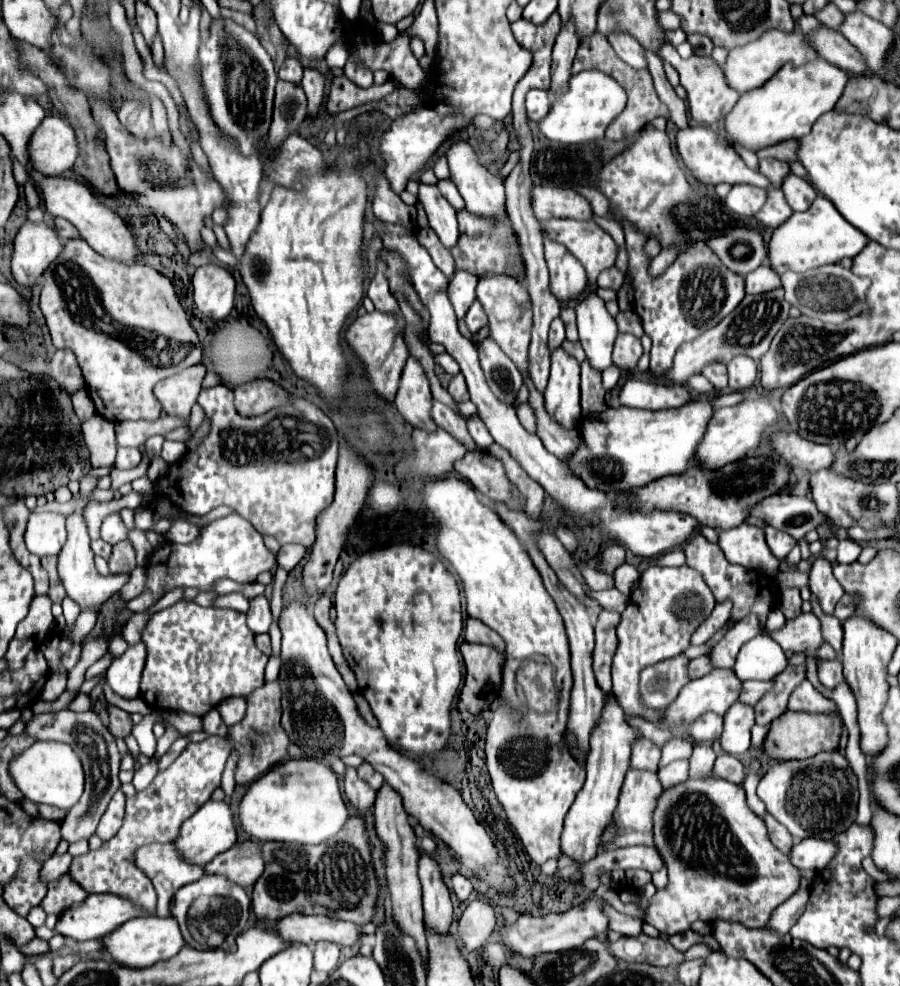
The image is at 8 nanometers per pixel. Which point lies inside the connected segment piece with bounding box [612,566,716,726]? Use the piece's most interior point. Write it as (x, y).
(670, 603)

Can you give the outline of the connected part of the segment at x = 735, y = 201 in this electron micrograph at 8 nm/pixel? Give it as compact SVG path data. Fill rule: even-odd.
M734 184L726 196L726 206L740 216L754 216L766 202L766 188L750 184Z

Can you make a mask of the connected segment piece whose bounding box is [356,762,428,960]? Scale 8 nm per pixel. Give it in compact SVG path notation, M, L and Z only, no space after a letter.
M364 762L362 766L358 766L358 776L368 782L374 790L380 790L376 796L376 804L374 804L374 824L376 824L376 834L384 846L384 866L386 866L386 880L388 880L388 888L392 894L392 916L394 920L402 926L404 932L408 932L410 936L416 938L418 950L424 956L424 960L428 958L426 954L426 936L424 936L424 914L422 914L422 888L420 888L420 880L418 880L418 850L416 850L416 834L412 830L412 826L408 824L408 814L402 806L400 794L394 792L388 784L384 784L384 778L376 772L372 772L372 768Z

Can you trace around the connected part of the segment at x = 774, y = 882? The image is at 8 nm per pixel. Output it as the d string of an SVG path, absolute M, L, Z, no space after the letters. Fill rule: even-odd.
M708 776L708 778L704 778L704 780L686 780L686 782L678 784L678 786L674 786L674 788L670 788L670 790L662 792L662 796L660 796L660 800L658 800L658 806L656 806L656 812L654 812L654 842L656 842L656 848L658 848L658 852L660 852L660 856L662 856L662 860L664 860L664 864L666 864L666 868L668 868L668 878L670 878L670 880L668 880L666 890L656 892L656 894L654 894L652 898L648 898L648 900L634 900L634 894L630 894L630 890L626 890L626 892L620 894L620 898L622 898L622 902L626 902L626 904L628 904L628 902L640 904L640 906L646 910L646 922L652 924L658 932L668 934L668 936L688 930L694 920L710 922L714 916L724 916L724 920L736 920L736 922L742 922L742 924L746 924L746 926L752 926L752 928L762 928L762 926L768 924L772 912L774 912L784 900L788 900L788 898L798 890L798 886L800 886L800 872L798 872L798 868L792 866L792 862L790 862L788 856L784 856L778 848L772 846L772 842L770 842L770 838L768 838L768 832L766 832L766 826L764 826L764 820L758 818L758 816L748 808L748 804L746 804L744 788L742 788L740 784L732 784L732 782L720 780L720 778L716 778L716 776Z

